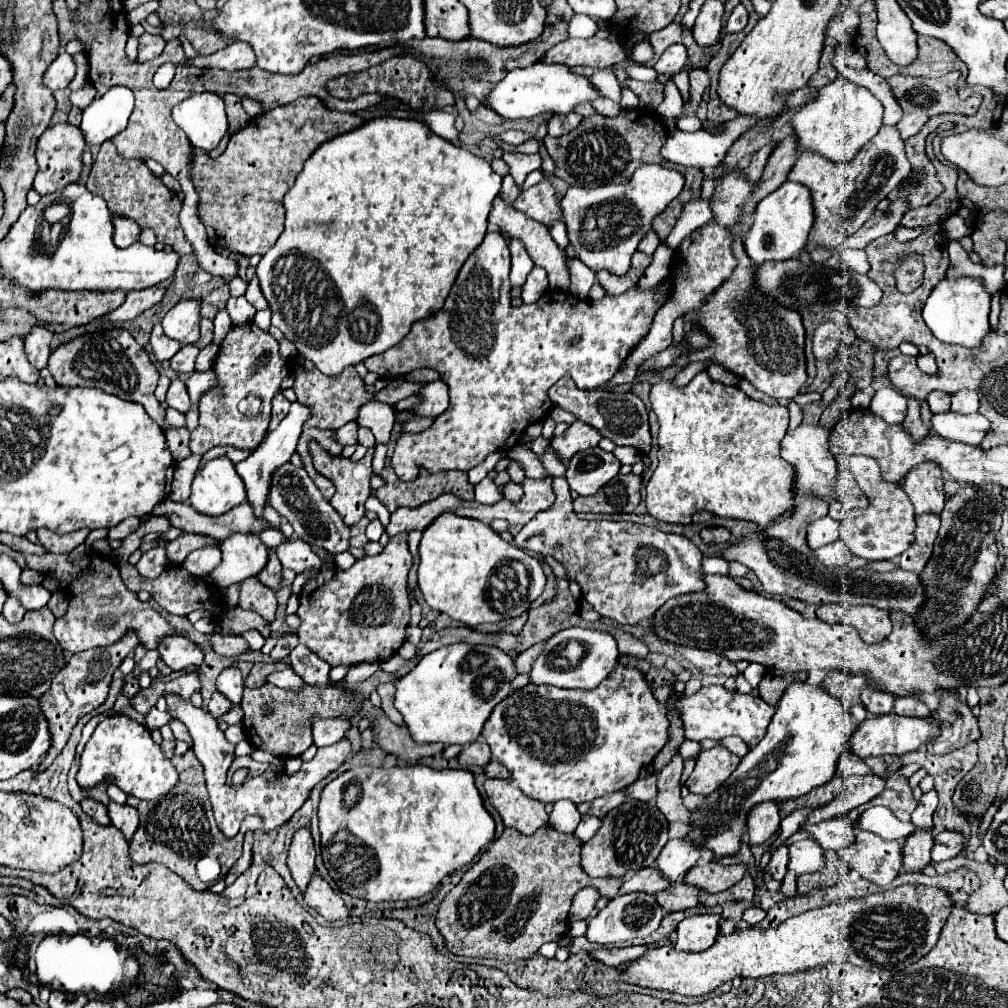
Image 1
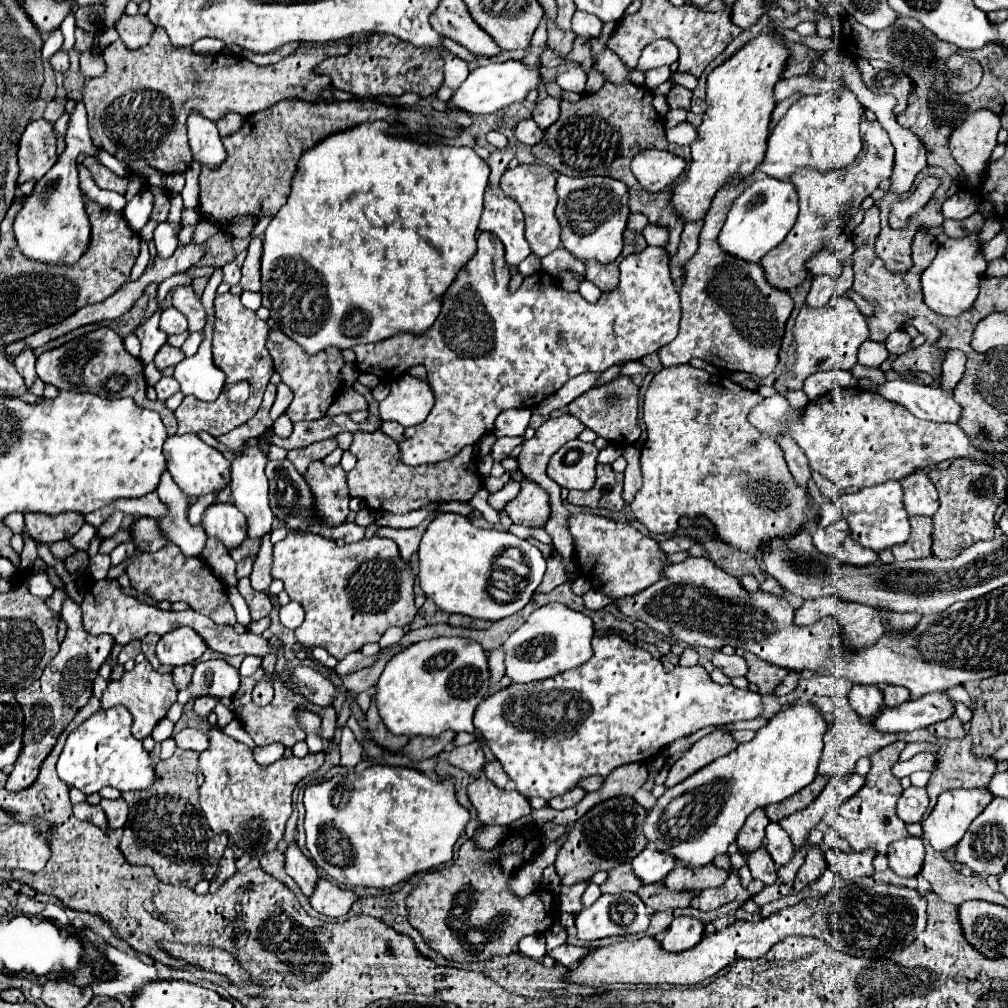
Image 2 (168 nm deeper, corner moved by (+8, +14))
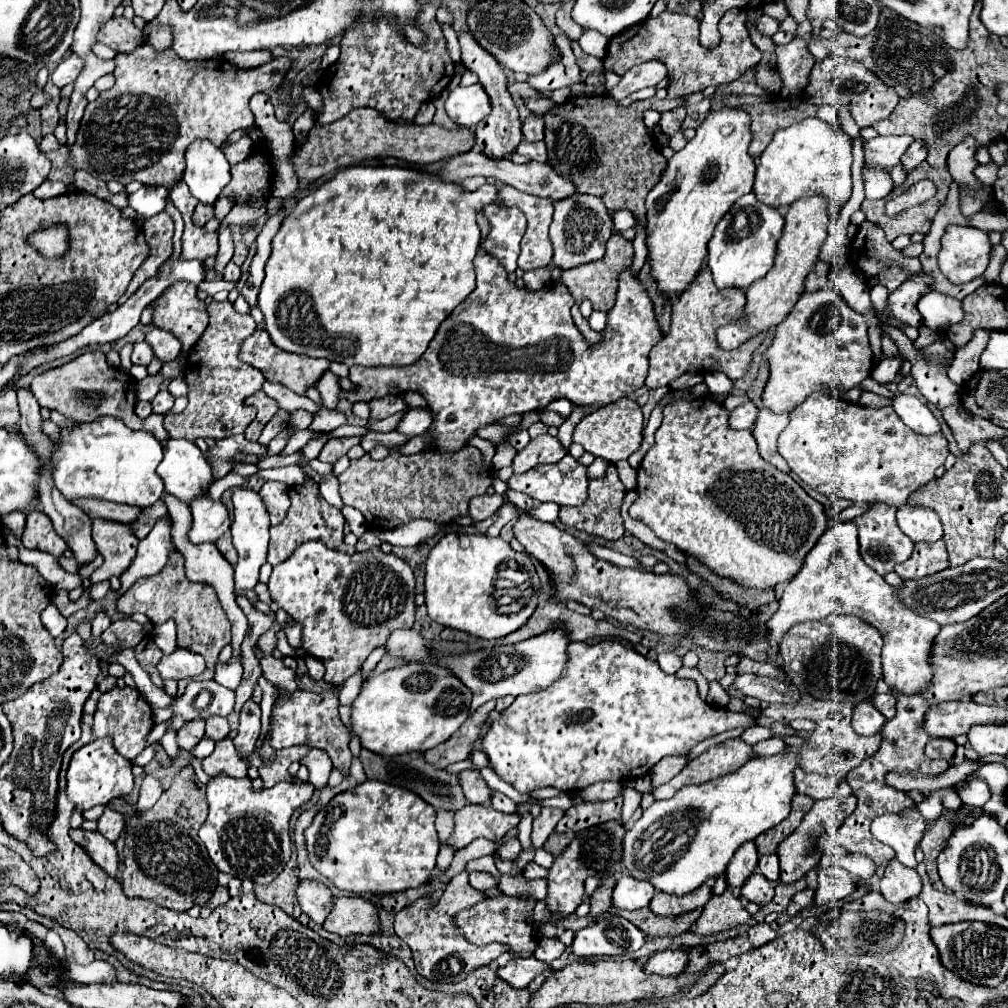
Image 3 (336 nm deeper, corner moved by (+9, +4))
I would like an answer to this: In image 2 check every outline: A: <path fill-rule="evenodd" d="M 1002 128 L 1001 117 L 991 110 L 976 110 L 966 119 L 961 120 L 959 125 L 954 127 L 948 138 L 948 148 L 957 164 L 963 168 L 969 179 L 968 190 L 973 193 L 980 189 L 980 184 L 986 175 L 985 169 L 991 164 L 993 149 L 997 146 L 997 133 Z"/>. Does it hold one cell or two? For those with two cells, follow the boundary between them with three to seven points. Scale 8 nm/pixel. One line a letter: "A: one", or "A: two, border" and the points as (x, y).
A: one

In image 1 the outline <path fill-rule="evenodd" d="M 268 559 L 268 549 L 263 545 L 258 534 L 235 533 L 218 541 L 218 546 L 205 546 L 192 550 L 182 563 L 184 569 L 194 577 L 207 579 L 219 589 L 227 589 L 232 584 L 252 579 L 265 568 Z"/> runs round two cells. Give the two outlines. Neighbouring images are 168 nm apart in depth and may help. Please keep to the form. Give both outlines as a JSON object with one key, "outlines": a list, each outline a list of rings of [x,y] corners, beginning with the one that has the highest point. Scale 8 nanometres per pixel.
{"outlines":[[[[235,533],[218,541],[221,560],[207,580],[219,589],[252,579],[265,568],[268,549],[258,534]]],[[[208,545],[192,550],[185,558],[182,566],[189,571],[192,578],[207,579],[211,572],[215,571],[215,568],[219,566],[221,556],[218,546]]]]}

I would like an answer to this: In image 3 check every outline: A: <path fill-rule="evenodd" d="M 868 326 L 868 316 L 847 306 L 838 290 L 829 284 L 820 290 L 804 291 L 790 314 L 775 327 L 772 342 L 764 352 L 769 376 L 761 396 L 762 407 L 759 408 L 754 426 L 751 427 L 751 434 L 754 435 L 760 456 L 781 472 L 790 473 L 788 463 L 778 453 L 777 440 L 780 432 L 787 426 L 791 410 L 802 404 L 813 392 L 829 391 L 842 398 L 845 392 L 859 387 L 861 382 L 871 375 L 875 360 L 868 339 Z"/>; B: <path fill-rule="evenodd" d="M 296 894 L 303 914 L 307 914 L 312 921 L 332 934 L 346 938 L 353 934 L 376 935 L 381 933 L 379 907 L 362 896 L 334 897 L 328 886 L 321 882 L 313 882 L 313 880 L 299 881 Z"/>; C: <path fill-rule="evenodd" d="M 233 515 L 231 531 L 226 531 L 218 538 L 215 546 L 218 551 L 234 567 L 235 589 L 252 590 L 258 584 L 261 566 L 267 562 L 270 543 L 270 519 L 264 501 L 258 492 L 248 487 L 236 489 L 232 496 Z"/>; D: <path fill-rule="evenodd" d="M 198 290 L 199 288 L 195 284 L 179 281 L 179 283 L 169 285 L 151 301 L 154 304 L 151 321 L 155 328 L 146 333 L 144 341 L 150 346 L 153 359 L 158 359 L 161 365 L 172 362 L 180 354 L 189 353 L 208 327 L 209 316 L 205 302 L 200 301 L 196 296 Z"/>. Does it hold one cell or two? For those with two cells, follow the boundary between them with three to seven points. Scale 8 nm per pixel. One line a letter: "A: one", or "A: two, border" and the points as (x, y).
A: two, border (762, 408), (766, 408), (774, 413), (788, 413)
B: two, border (335, 897), (332, 908), (323, 921), (323, 925)
C: two, border (231, 531), (232, 544), (237, 555), (234, 567)
D: two, border (155, 328), (161, 328), (170, 332), (178, 340), (182, 353)

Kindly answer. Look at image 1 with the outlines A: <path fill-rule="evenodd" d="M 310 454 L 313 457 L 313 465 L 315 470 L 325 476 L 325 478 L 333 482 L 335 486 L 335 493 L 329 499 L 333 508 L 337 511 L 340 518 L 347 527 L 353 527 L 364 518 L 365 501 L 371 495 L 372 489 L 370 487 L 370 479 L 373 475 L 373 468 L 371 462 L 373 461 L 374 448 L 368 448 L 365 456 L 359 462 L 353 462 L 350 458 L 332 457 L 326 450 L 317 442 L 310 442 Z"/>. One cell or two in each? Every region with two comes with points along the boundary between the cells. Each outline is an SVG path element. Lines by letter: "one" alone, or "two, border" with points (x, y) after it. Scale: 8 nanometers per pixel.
A: one

